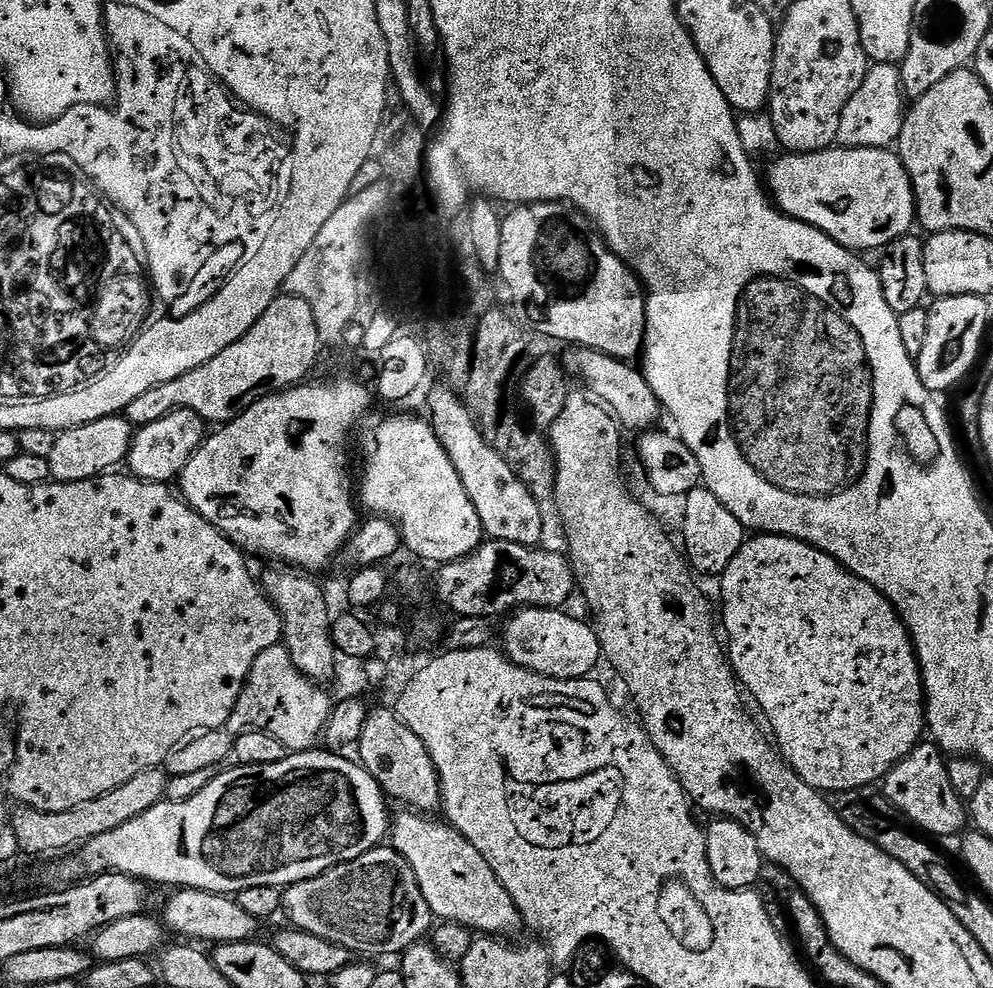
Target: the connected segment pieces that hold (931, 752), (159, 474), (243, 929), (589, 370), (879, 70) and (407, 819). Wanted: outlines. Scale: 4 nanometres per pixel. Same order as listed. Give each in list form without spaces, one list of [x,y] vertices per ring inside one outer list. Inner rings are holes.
[[[921,742],[913,748],[910,755],[900,759],[884,777],[882,795],[891,807],[907,816],[925,833],[952,836],[955,832],[960,834],[965,831],[965,801],[960,800],[958,794],[954,794],[954,786],[950,786],[948,777],[948,765],[940,745],[935,742]]]
[[[176,408],[170,414],[158,418],[158,422],[150,422],[143,425],[132,437],[132,449],[128,451],[126,468],[131,475],[139,480],[149,480],[151,484],[168,484],[179,477],[180,471],[190,462],[190,458],[196,452],[197,448],[204,443],[206,439],[206,422],[194,410],[189,408]]]
[[[176,888],[173,896],[164,904],[162,923],[169,933],[177,932],[177,937],[188,942],[205,940],[208,946],[233,944],[256,940],[259,937],[261,921],[254,914],[242,910],[239,899],[223,892],[207,892],[197,888]]]
[[[572,346],[562,356],[564,371],[569,377],[584,380],[583,387],[599,403],[607,406],[612,415],[625,429],[634,428],[638,433],[645,433],[655,429],[656,424],[662,420],[662,409],[659,398],[650,388],[650,382],[646,382],[643,371],[639,367],[631,368],[633,365],[627,360],[616,360],[601,352],[595,352],[589,348]],[[625,424],[625,425],[624,425]]]
[[[873,63],[866,78],[862,78],[862,86],[854,90],[842,110],[836,131],[836,144],[844,148],[891,149],[900,139],[905,115],[906,97],[899,67],[895,64]]]
[[[415,810],[403,811],[391,817],[390,844],[402,858],[406,858],[410,870],[414,870],[414,878],[418,878],[418,886],[422,890],[422,898],[426,898],[437,921],[458,922],[471,928],[473,933],[487,934],[492,938],[508,938],[511,937],[511,932],[522,928],[522,917],[516,909],[514,898],[510,898],[506,886],[498,882],[498,874],[490,870],[490,862],[486,862],[486,858],[482,858],[482,854],[474,850],[474,846],[460,831],[443,819],[432,820],[436,818]]]

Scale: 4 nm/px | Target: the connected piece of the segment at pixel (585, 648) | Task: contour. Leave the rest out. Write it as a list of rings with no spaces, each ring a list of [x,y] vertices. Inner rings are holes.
[[[524,606],[513,611],[507,620],[503,651],[518,666],[529,668],[539,676],[555,680],[583,680],[593,675],[596,663],[601,663],[600,639],[596,636],[595,627],[567,616],[564,610]]]

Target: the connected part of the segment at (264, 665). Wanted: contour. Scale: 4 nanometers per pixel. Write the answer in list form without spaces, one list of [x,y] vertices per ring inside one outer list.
[[[283,643],[275,644],[258,654],[226,728],[234,737],[243,732],[269,732],[287,746],[289,753],[315,749],[334,707],[334,700],[320,688],[297,668]]]

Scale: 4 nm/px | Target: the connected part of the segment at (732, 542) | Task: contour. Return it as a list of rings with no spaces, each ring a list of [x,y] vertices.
[[[706,487],[690,490],[686,496],[686,518],[682,529],[682,551],[691,567],[697,573],[709,572],[713,578],[719,577],[730,566],[730,562],[744,545],[746,529],[744,524]]]

